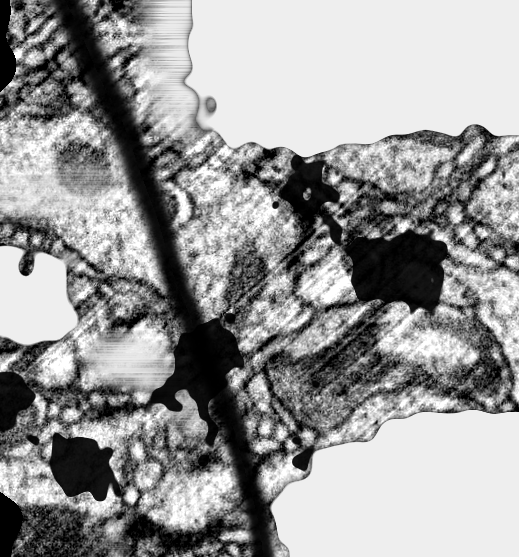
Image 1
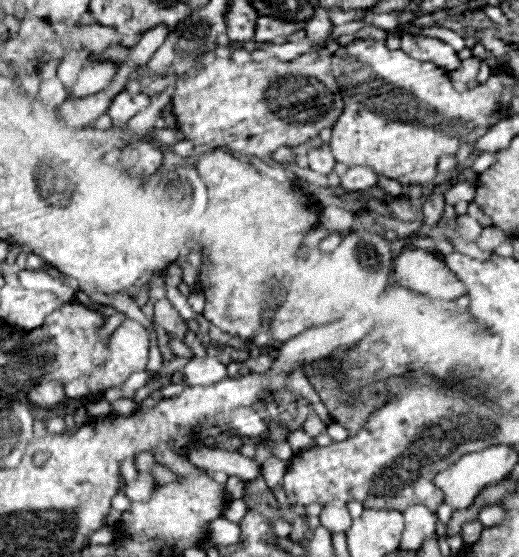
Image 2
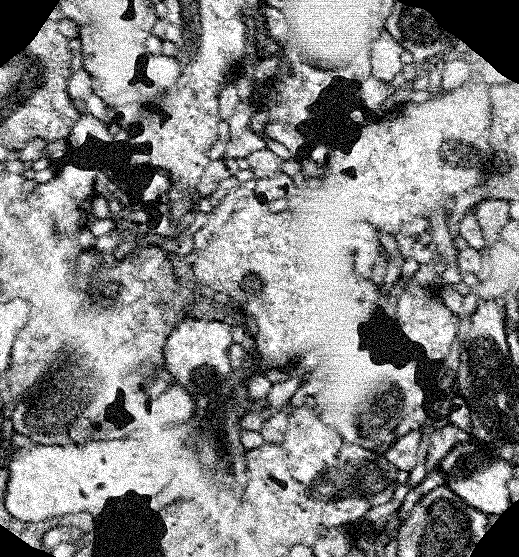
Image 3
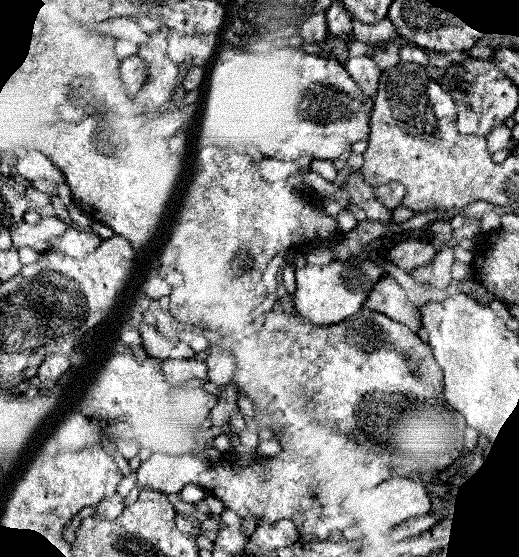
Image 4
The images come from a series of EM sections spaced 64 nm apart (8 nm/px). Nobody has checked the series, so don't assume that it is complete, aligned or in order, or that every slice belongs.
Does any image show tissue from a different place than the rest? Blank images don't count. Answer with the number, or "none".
none

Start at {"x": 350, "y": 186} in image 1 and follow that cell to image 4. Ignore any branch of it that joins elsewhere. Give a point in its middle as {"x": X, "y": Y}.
{"x": 392, "y": 196}

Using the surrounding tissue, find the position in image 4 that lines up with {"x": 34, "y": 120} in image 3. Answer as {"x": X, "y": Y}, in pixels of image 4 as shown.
{"x": 161, "y": 531}

